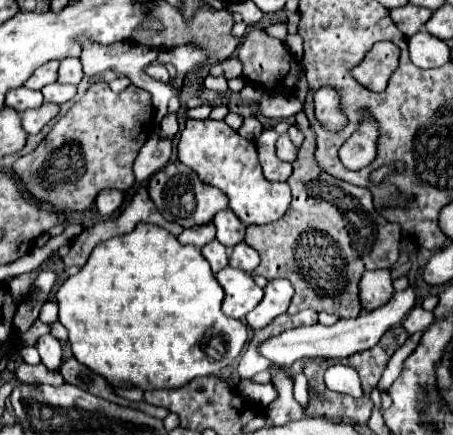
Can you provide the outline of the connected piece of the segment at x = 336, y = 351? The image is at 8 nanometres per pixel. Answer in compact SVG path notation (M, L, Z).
M407 287L405 291L395 291L393 297L385 305L381 305L379 309L375 309L371 313L361 313L355 319L339 319L331 327L315 323L315 325L309 325L309 327L303 325L303 327L287 329L283 333L263 341L257 349L265 359L269 359L273 365L279 365L283 369L289 369L295 361L309 359L309 357L329 359L329 361L345 361L353 353L371 349L387 329L395 327L397 323L401 323L407 317L407 313L413 309L413 305L415 305L415 291L413 291L413 287Z

